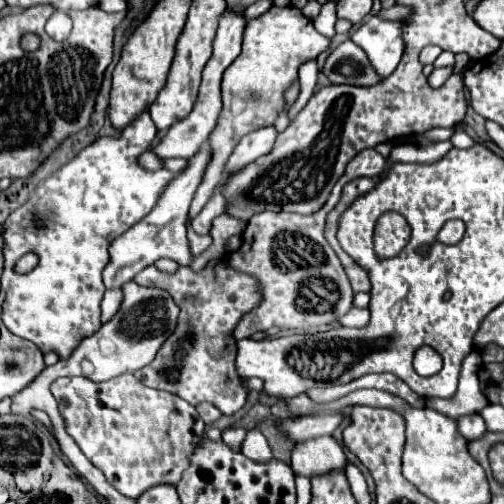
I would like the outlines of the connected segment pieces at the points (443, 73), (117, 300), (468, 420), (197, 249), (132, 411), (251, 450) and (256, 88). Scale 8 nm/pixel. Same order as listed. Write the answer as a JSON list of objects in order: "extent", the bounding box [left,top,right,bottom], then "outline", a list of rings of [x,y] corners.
[{"extent":[429,66,453,88],"outline":[[[449,66],[449,68],[435,68],[433,74],[429,76],[429,84],[431,84],[433,88],[443,86],[445,80],[447,80],[451,74],[453,74],[453,66]]]},{"extent":[101,290,123,324],"outline":[[[107,290],[105,296],[103,296],[103,302],[101,302],[101,324],[109,322],[119,306],[121,306],[121,300],[123,300],[123,292],[121,290]]]},{"extent":[459,414,487,440],"outline":[[[471,414],[471,416],[461,416],[459,418],[459,432],[467,438],[467,440],[475,440],[481,438],[487,432],[485,420],[479,414]]]},{"extent":[186,221,212,257],"outline":[[[191,221],[186,222],[187,225],[187,237],[190,242],[190,249],[194,257],[197,257],[200,255],[207,247],[211,245],[212,238],[211,236],[205,235],[205,236],[200,236],[196,234],[193,229],[191,228]]]},{"extent":[51,374,205,500],"outline":[[[121,374],[105,382],[93,382],[89,378],[57,378],[51,384],[51,392],[59,402],[67,432],[75,438],[87,460],[105,474],[115,490],[133,500],[157,484],[175,486],[189,466],[189,456],[193,454],[197,440],[205,436],[205,424],[193,404],[187,404],[175,394],[147,388],[133,374]]]},{"extent":[241,430,273,462],"outline":[[[249,430],[245,440],[243,440],[243,446],[241,446],[241,452],[251,458],[251,460],[257,460],[257,462],[267,462],[273,458],[271,454],[271,448],[267,444],[267,438],[259,432],[259,430]]]},{"extent":[189,6,331,218],"outline":[[[273,6],[263,16],[247,24],[243,32],[243,50],[223,74],[223,84],[221,84],[223,110],[219,116],[219,124],[209,138],[211,160],[191,202],[191,210],[189,210],[191,218],[197,212],[201,212],[201,206],[205,206],[205,202],[211,198],[217,180],[221,180],[223,166],[229,160],[233,148],[239,144],[239,140],[245,134],[257,128],[265,128],[277,120],[277,116],[285,108],[283,94],[291,84],[297,82],[299,66],[305,64],[307,60],[315,60],[329,46],[331,46],[331,38],[319,34],[313,22],[305,18],[303,12],[295,6],[285,6],[285,8]]]}]

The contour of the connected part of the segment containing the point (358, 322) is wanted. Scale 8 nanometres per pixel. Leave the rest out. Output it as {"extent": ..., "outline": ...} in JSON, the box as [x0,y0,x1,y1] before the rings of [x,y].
{"extent":[339,306,369,328],"outline":[[[353,306],[345,316],[341,316],[339,320],[343,326],[351,326],[351,328],[363,328],[369,322],[369,308],[357,308]]]}

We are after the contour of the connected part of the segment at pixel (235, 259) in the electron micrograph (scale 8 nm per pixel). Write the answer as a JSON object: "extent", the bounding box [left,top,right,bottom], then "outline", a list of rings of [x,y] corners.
{"extent":[225,150,385,338],"outline":[[[363,150],[359,152],[347,166],[347,172],[341,176],[337,186],[333,188],[327,204],[311,214],[311,216],[301,216],[301,214],[285,214],[285,212],[259,212],[253,216],[243,232],[243,244],[237,252],[231,252],[231,256],[225,256],[225,260],[239,270],[245,270],[253,274],[261,286],[263,286],[263,296],[265,300],[261,302],[259,308],[253,312],[245,314],[235,328],[235,338],[249,338],[255,332],[269,330],[273,326],[281,328],[309,328],[309,324],[329,324],[333,320],[333,308],[329,312],[305,312],[297,308],[297,288],[309,280],[309,276],[321,276],[321,280],[333,280],[333,288],[341,284],[341,272],[343,266],[333,252],[333,248],[327,244],[323,230],[325,230],[325,218],[327,214],[335,208],[335,204],[341,198],[341,190],[347,182],[355,178],[377,178],[383,172],[385,158],[377,150]]]}

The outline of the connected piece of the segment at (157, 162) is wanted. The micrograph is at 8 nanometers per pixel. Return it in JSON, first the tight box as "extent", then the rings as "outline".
{"extent":[139,152,163,170],"outline":[[[145,152],[141,158],[139,158],[141,166],[147,168],[147,170],[159,170],[163,168],[163,158],[159,158],[155,152]]]}

